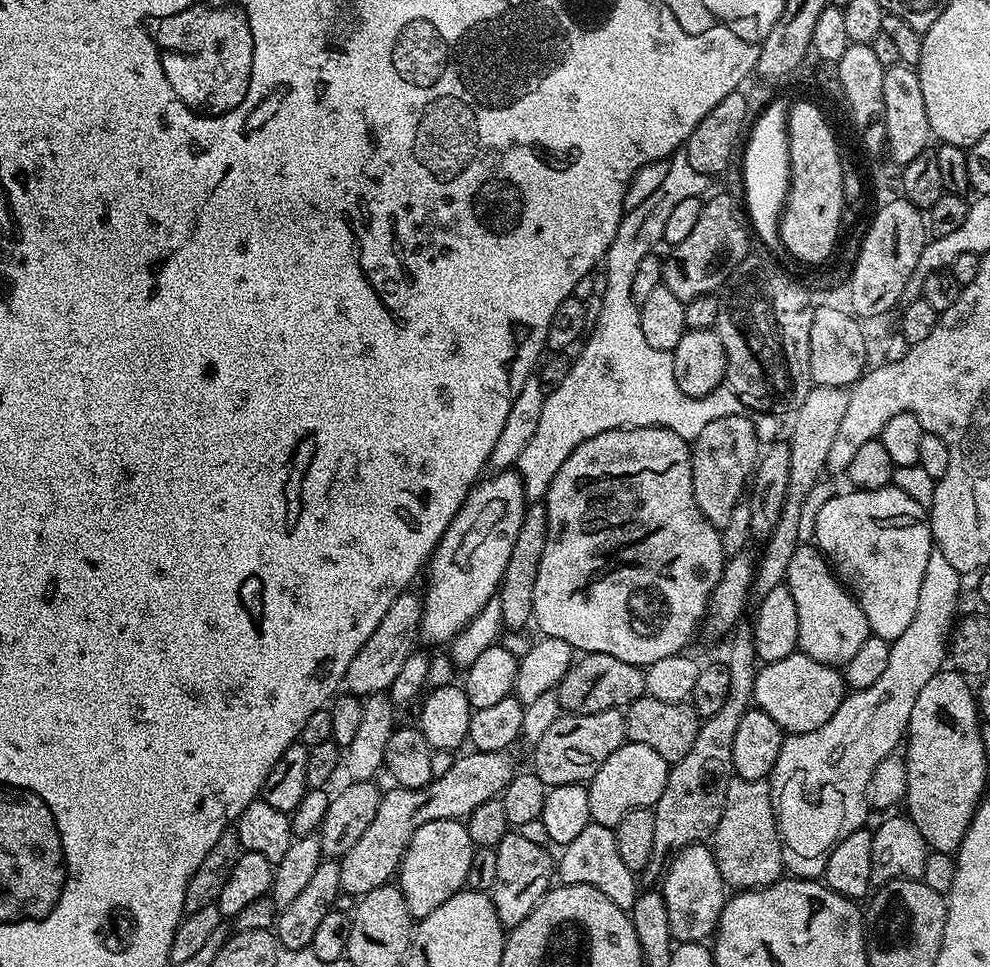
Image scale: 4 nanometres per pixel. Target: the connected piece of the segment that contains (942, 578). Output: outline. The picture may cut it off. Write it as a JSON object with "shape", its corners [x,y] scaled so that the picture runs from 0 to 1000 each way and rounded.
{"shape":[[[941,570],[939,581],[935,581],[935,594],[931,598],[931,610],[927,614],[927,631],[923,635],[923,643],[915,647],[915,656],[900,663],[897,687],[915,693],[925,716],[929,716],[931,709],[935,709],[935,705],[939,705],[939,701],[943,701],[955,690],[960,655],[968,637],[966,619],[970,616],[970,600],[972,593],[964,589],[964,585],[956,581],[956,576],[949,570]]]}

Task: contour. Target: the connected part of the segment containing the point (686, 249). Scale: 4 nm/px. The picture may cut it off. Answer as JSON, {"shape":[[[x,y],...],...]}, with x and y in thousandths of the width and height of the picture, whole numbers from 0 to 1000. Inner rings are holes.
{"shape":[[[728,198],[719,208],[716,206],[712,210],[693,250],[676,260],[679,262],[669,273],[670,297],[675,298],[681,308],[692,312],[726,303],[739,286],[739,280],[756,268],[756,244],[758,246],[758,231],[753,212],[747,205]]]}

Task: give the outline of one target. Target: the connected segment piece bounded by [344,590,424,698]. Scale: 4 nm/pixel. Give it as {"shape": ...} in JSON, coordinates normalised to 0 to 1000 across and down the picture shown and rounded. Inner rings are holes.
{"shape":[[[413,610],[401,618],[398,627],[394,627],[394,631],[390,631],[390,639],[386,639],[386,643],[382,643],[382,651],[378,651],[378,656],[374,656],[374,660],[370,660],[370,668],[366,668],[366,672],[362,672],[362,676],[358,676],[358,685],[354,685],[354,693],[349,693],[347,698],[347,707],[355,719],[368,722],[373,718],[388,718],[395,713],[406,685],[410,685],[410,680],[418,673],[419,666],[416,665],[424,658],[424,636],[428,634],[428,627],[425,617],[420,617],[418,613],[419,611]]]}

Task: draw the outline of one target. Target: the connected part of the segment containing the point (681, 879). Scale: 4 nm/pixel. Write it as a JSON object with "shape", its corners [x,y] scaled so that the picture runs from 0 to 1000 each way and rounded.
{"shape":[[[708,871],[689,878],[674,895],[669,906],[670,912],[669,926],[677,949],[680,973],[688,976],[714,973],[722,965],[733,930],[733,915],[727,906],[718,876]]]}

